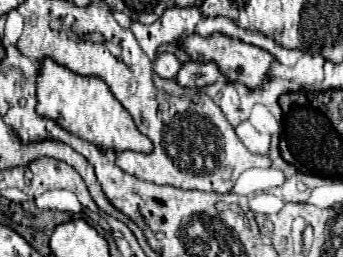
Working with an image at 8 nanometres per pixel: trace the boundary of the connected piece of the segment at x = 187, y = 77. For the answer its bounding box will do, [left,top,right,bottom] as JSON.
[176,61,220,87]

